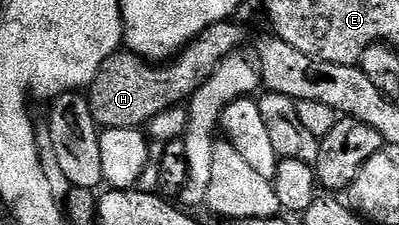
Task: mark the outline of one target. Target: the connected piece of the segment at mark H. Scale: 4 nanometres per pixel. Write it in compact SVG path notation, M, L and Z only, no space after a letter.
M229 20L206 28L196 41L189 42L183 52L175 55L170 64L153 64L127 48L117 50L98 68L98 76L86 94L96 125L104 130L147 127L162 112L187 103L192 93L210 80L221 60L237 53L243 42L243 28L236 20Z

